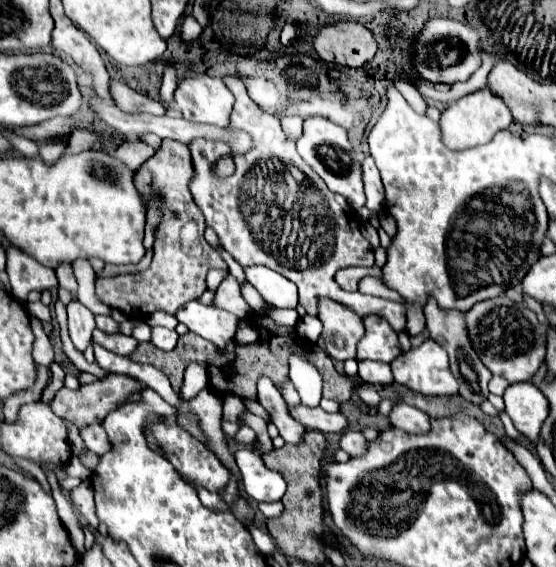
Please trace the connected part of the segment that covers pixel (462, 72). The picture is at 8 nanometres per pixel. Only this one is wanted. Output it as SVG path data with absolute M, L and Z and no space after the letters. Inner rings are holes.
M428 19L424 27L414 37L414 75L430 83L452 85L456 81L466 81L480 67L478 35L464 23L450 19Z

